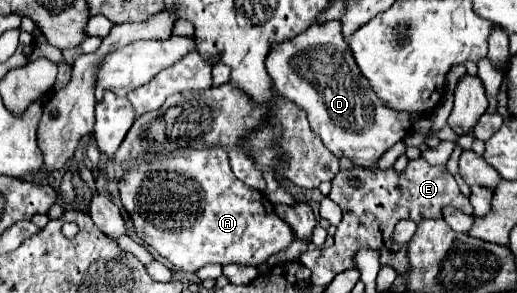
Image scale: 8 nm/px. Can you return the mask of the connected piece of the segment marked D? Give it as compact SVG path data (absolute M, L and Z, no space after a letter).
M338 20L310 26L308 30L304 30L296 38L282 42L282 46L274 46L272 54L268 56L266 66L268 66L268 74L272 74L272 78L274 78L276 92L306 110L308 122L314 128L316 136L320 136L324 146L338 158L342 158L342 156L350 158L356 166L374 164L388 148L392 148L396 142L404 140L404 136L408 136L412 130L410 128L410 114L384 106L384 102L372 90L368 78L364 78L360 74L360 68L352 56L348 42L340 34Z

